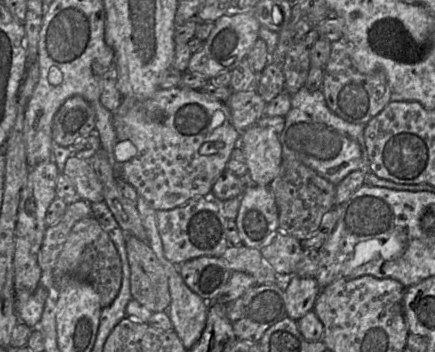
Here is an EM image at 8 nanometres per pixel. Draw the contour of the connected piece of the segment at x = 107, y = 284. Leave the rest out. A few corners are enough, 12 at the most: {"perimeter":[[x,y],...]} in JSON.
{"perimeter":[[94,217],[74,224],[53,276],[88,282],[102,308],[121,285],[121,261]]}

